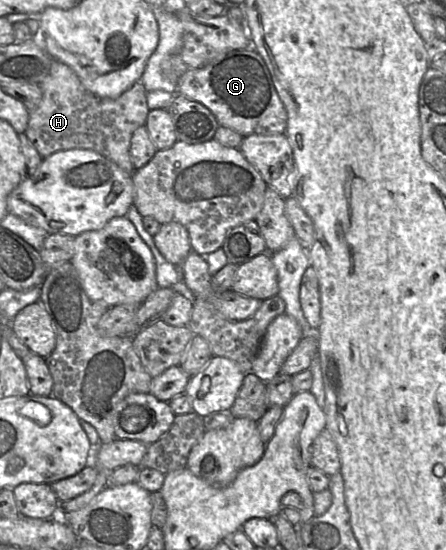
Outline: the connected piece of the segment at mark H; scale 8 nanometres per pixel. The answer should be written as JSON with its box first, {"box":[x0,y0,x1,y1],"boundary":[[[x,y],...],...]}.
{"box":[25,60,149,174],"boundary":[[[52,60],[50,71],[39,86],[42,99],[37,109],[30,111],[25,134],[42,158],[58,151],[88,149],[111,160],[128,174],[134,173],[135,168],[130,157],[131,138],[137,128],[145,125],[149,113],[147,92],[141,82],[134,83],[116,99],[103,98],[88,91],[69,66]]]}

